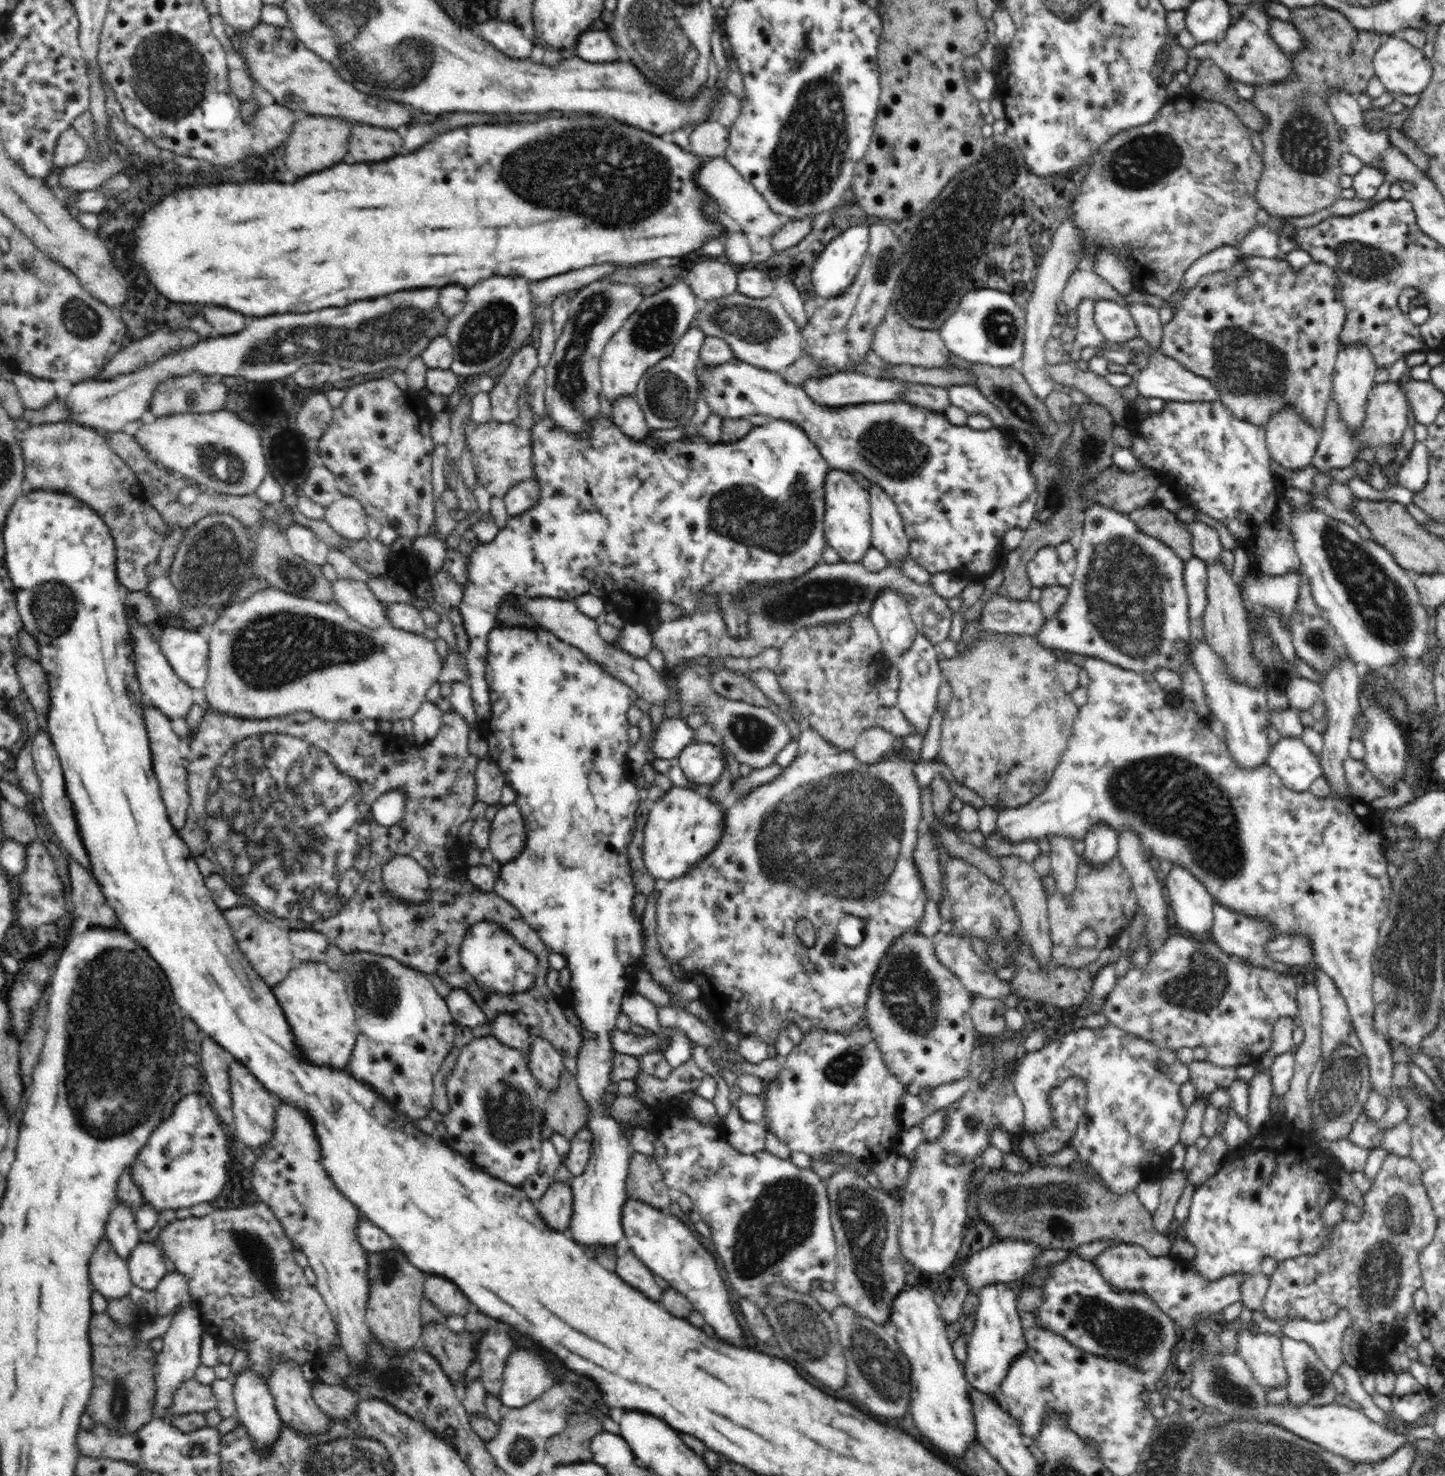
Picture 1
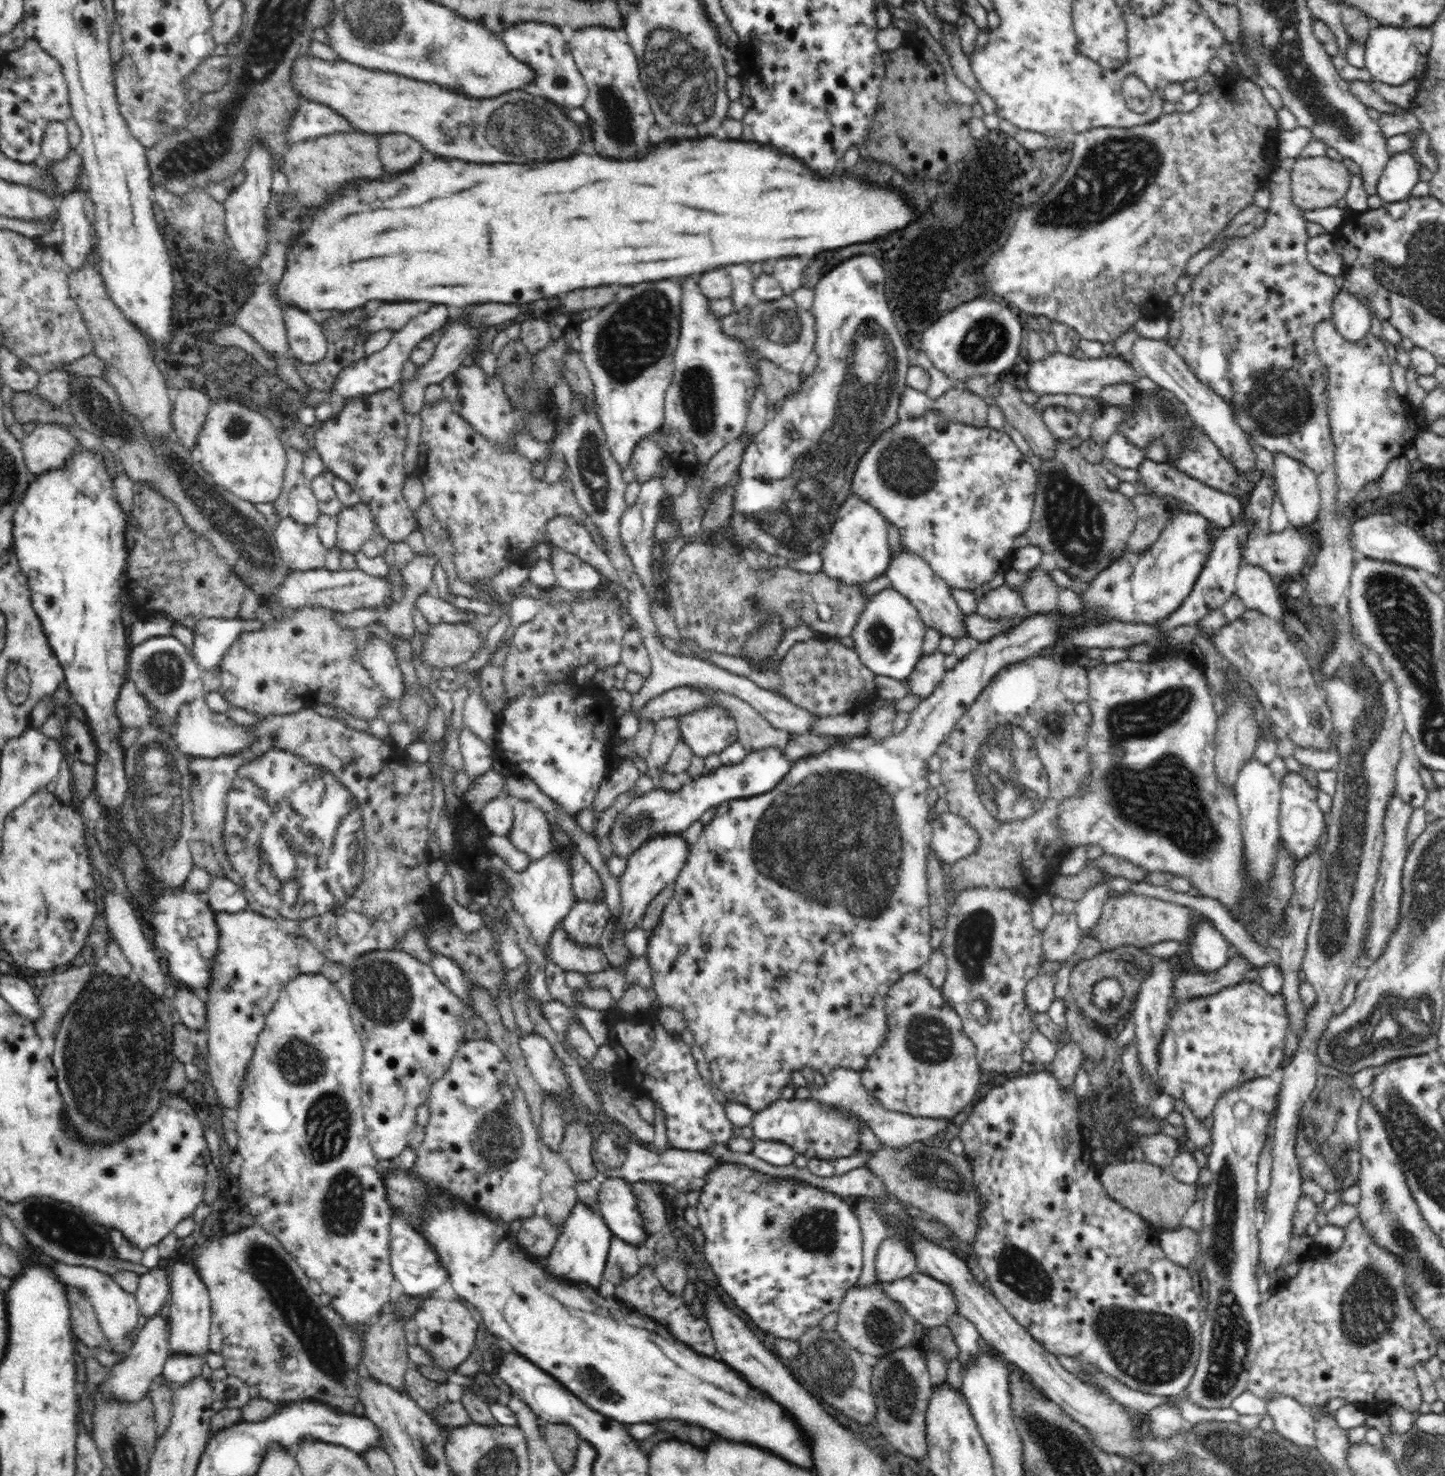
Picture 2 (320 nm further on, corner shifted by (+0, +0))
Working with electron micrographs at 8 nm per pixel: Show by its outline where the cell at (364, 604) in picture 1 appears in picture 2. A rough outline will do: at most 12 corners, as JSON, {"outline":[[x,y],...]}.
{"outline":[[372,636],[360,654],[384,696],[404,695],[402,666],[392,645]]}

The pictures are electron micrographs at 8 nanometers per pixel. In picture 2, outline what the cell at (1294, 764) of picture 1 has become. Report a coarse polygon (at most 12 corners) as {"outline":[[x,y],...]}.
{"outline":[[1300,772],[1280,781],[1281,842],[1298,863],[1327,832],[1318,789]]}

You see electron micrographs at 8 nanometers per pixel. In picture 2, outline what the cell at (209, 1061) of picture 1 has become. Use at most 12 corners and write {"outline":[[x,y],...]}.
{"outline":[[176,983],[177,1021],[192,1032],[205,1028],[203,996]]}

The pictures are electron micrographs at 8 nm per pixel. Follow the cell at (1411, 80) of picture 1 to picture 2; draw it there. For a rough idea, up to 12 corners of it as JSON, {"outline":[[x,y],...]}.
{"outline":[[1380,25],[1364,43],[1374,79],[1400,86],[1421,54],[1405,28]]}

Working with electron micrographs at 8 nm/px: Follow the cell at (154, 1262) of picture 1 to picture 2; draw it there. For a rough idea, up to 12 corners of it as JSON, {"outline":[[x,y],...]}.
{"outline":[[164,1269],[139,1275],[134,1295],[146,1318],[160,1314],[171,1295]]}

